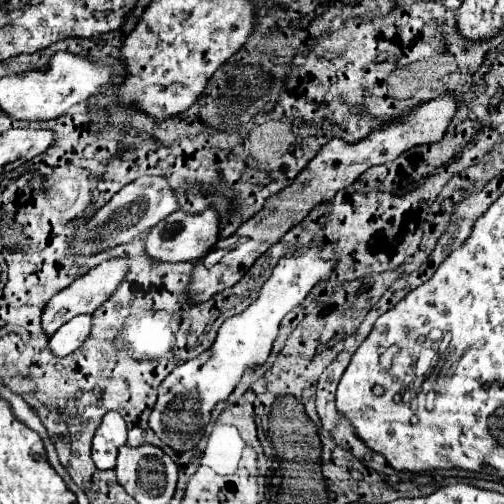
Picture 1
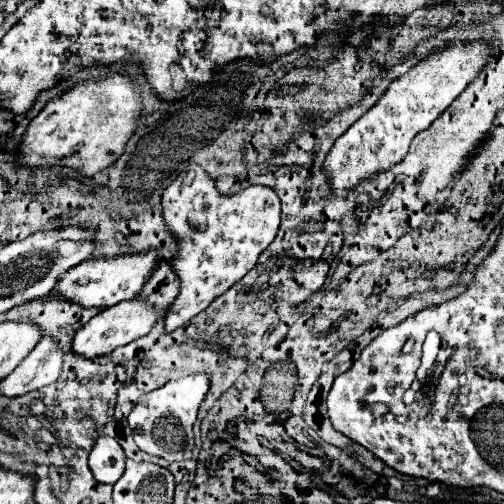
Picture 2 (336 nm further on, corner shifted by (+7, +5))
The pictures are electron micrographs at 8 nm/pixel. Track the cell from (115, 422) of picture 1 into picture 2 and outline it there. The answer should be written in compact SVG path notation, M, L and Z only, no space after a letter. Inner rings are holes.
M106 435L96 439L88 457L88 465L94 477L100 483L110 483L110 485L114 485L122 477L124 461L126 461L126 455L118 445L118 441Z

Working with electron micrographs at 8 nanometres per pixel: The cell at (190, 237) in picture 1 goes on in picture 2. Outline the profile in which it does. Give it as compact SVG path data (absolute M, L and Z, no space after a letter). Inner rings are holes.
M148 249L144 253L102 257L102 259L86 259L84 263L64 273L58 285L54 287L54 291L64 295L66 299L72 299L82 307L112 307L120 301L134 299L142 291L144 283L148 283L148 279L152 277L156 261L158 261L156 249Z

